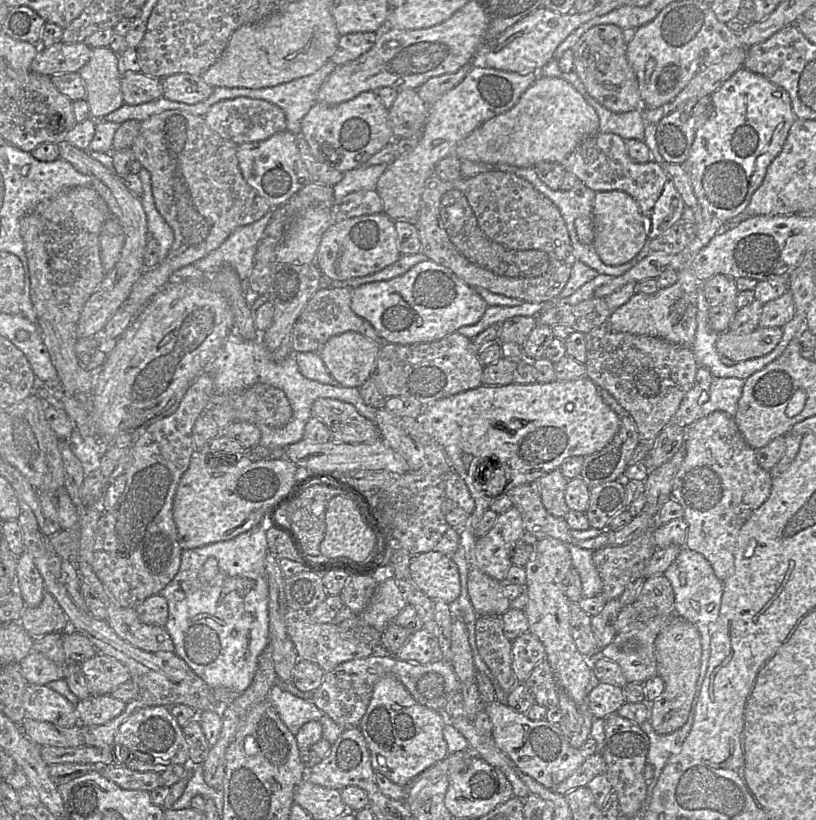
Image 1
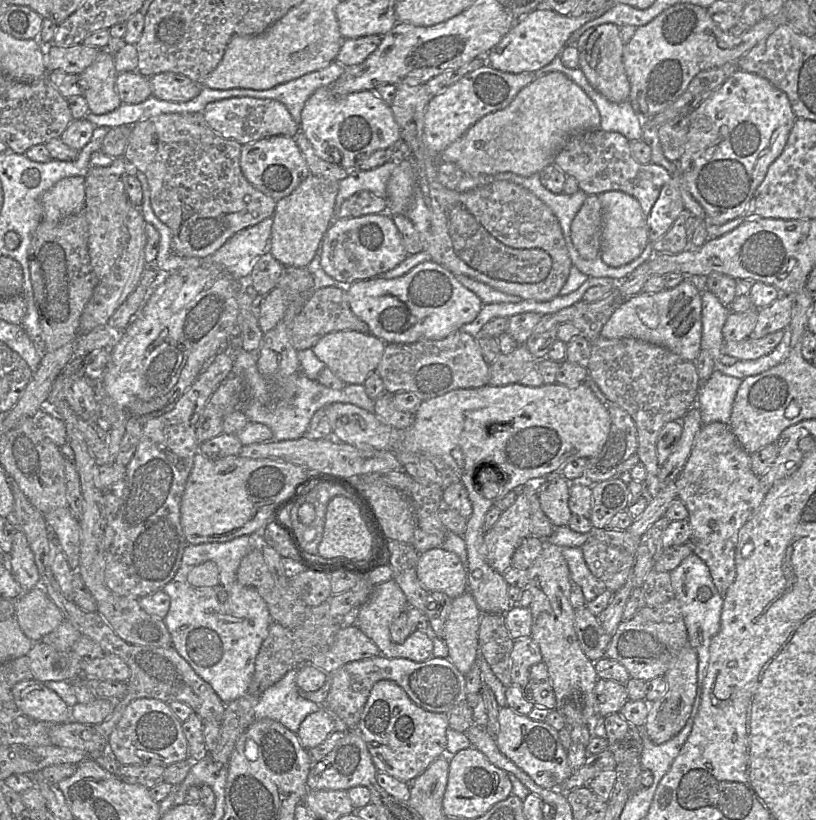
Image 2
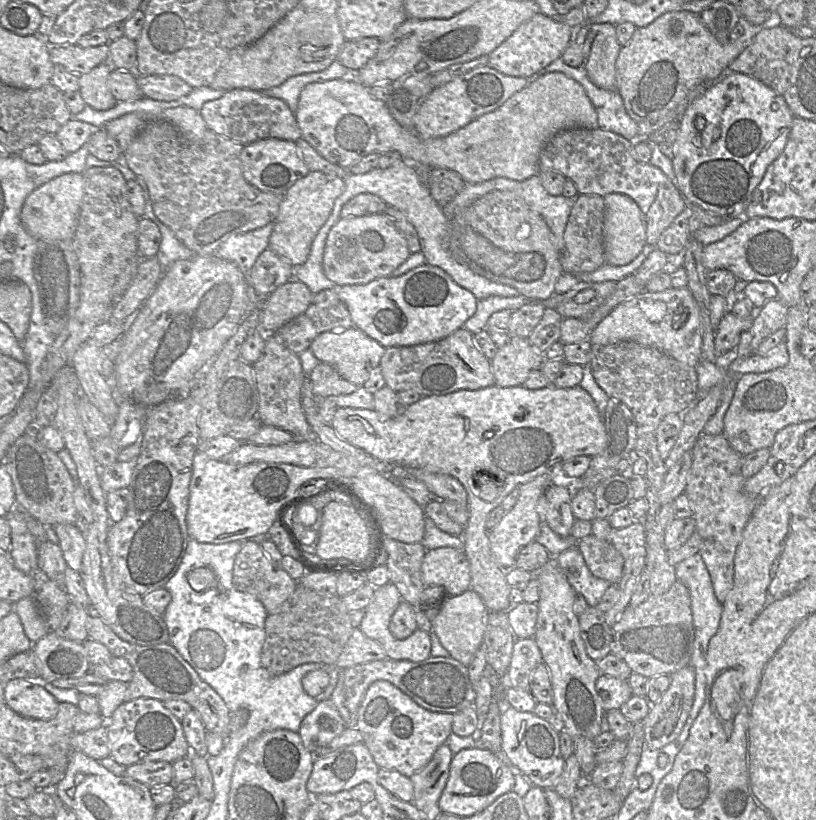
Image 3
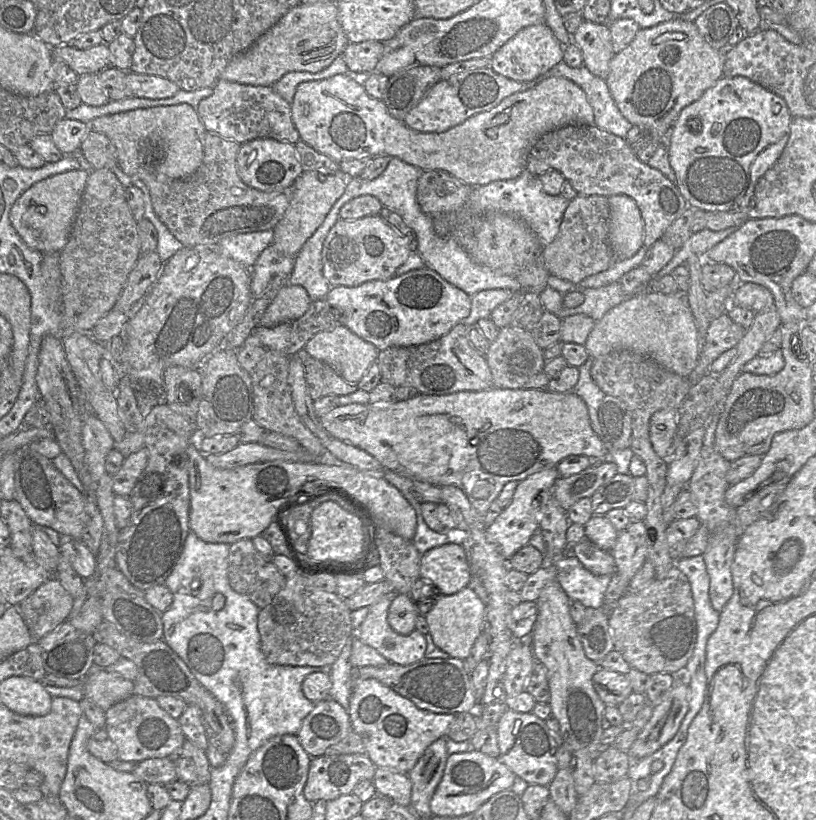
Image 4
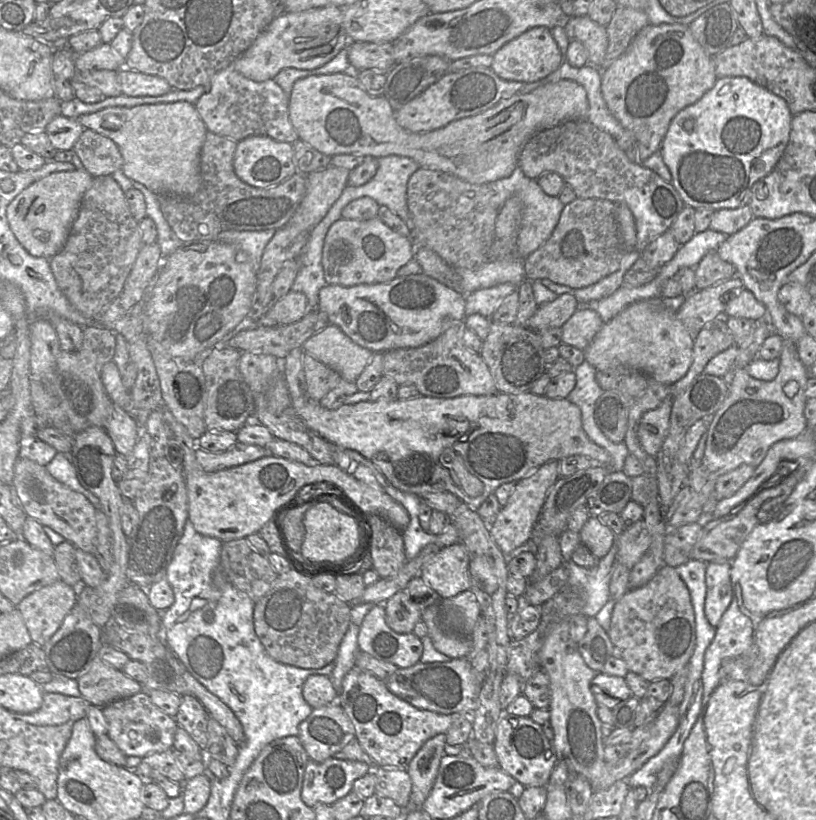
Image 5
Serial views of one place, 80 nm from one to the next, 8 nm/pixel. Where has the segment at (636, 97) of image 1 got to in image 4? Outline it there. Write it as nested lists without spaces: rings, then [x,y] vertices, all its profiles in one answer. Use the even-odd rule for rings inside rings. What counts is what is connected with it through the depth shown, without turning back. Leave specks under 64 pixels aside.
[[[583,21],[572,36],[583,56],[583,65],[595,76],[605,80],[615,55],[608,24]]]

